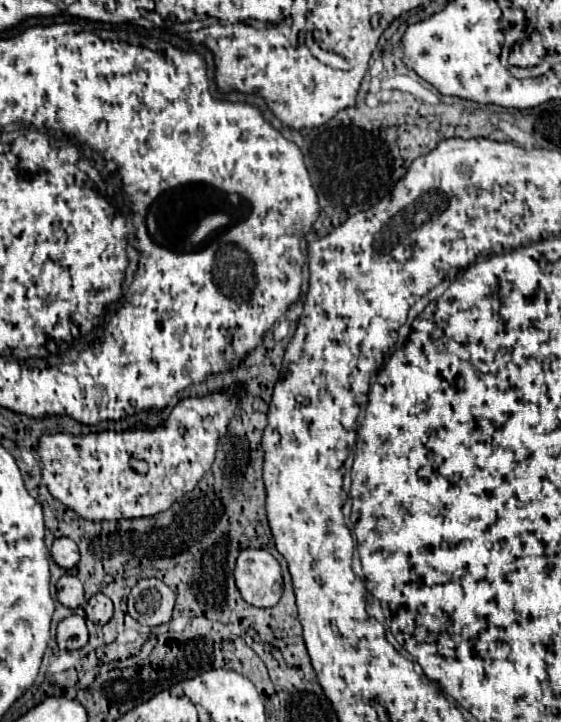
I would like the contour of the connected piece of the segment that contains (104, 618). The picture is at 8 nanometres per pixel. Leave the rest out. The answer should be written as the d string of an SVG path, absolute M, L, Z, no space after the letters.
M99 592L87 602L85 614L87 614L87 620L91 620L93 624L107 624L113 616L113 602Z

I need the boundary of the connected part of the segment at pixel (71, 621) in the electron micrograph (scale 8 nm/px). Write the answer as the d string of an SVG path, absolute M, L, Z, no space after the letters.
M77 614L65 618L57 628L57 644L61 650L79 650L87 644L89 634L85 620Z

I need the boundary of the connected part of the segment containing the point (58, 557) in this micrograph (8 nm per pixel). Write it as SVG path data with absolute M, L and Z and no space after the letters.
M57 538L57 540L53 542L51 556L53 556L53 560L55 560L61 568L65 568L65 570L71 570L71 568L79 562L79 558L81 558L77 544L75 544L73 540L69 540L69 538Z

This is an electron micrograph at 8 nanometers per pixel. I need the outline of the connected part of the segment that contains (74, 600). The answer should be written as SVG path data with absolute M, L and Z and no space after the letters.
M63 576L59 582L57 582L57 598L63 606L67 608L79 608L83 602L85 602L85 596L83 596L83 584L79 582L79 578L75 576Z

